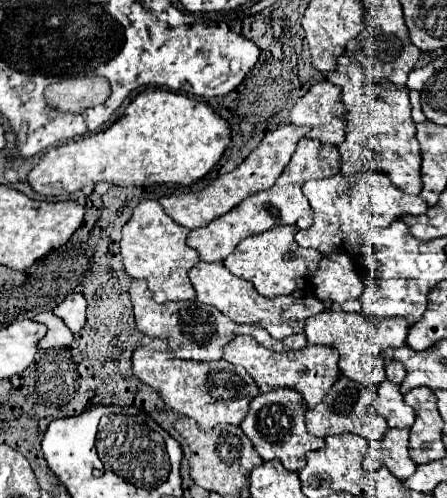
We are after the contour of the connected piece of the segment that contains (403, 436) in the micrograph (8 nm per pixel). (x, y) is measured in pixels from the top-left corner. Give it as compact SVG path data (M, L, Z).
M389 429L385 437L369 445L363 461L365 471L375 471L387 467L399 481L405 481L413 471L415 463L409 457L409 429Z

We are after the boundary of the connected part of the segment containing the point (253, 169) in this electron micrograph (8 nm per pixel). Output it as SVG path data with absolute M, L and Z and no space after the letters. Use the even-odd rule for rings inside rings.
M283 125L271 133L267 133L259 147L255 151L251 151L247 155L247 159L231 173L225 173L221 177L217 177L211 185L207 185L205 189L197 191L197 193L181 193L181 195L167 195L161 197L159 203L165 207L165 211L173 217L175 223L187 227L187 229L197 229L197 227L205 227L209 225L213 219L221 217L223 213L231 211L233 207L237 207L243 199L247 199L249 195L257 193L257 191L265 191L269 189L277 177L283 173L285 165L289 163L291 155L295 153L295 147L299 143L299 139L303 139L307 135L307 127L297 127L297 125Z

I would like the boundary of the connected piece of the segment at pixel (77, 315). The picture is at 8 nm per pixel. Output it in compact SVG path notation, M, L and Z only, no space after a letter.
M73 293L69 295L61 305L57 305L53 309L53 313L65 321L65 325L73 331L73 333L79 333L85 325L85 307L87 307L87 301L81 293Z

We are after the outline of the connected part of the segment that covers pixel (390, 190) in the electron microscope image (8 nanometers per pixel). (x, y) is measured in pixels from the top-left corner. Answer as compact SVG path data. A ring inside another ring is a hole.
M371 173L371 175L353 175L353 177L343 177L335 175L329 179L319 179L319 181L307 181L303 185L303 195L309 199L309 205L313 207L315 213L315 223L299 231L295 235L295 241L301 247L311 247L317 249L323 255L343 251L351 253L355 247L359 247L365 239L365 235L375 229L375 227L387 227L391 221L399 219L403 213L419 215L429 209L427 203L423 203L421 197L407 195L393 187L389 177L385 173ZM351 187L351 195L343 195Z

